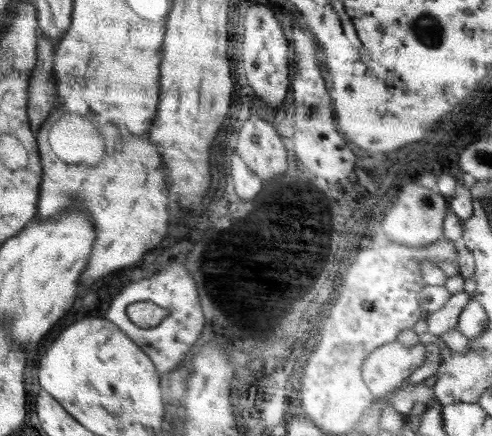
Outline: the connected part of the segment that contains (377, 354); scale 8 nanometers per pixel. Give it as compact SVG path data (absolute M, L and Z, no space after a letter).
M396 340L379 346L362 363L361 375L365 385L376 400L393 388L406 382L407 378L425 364L425 345L406 346Z

